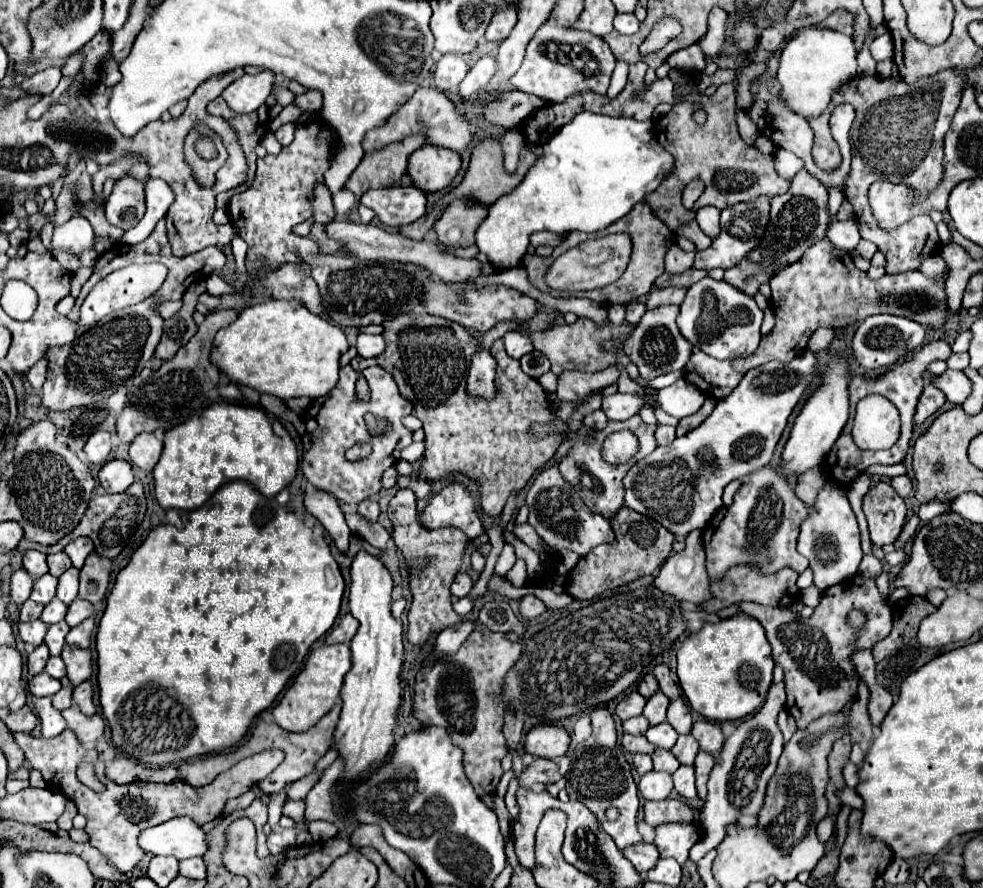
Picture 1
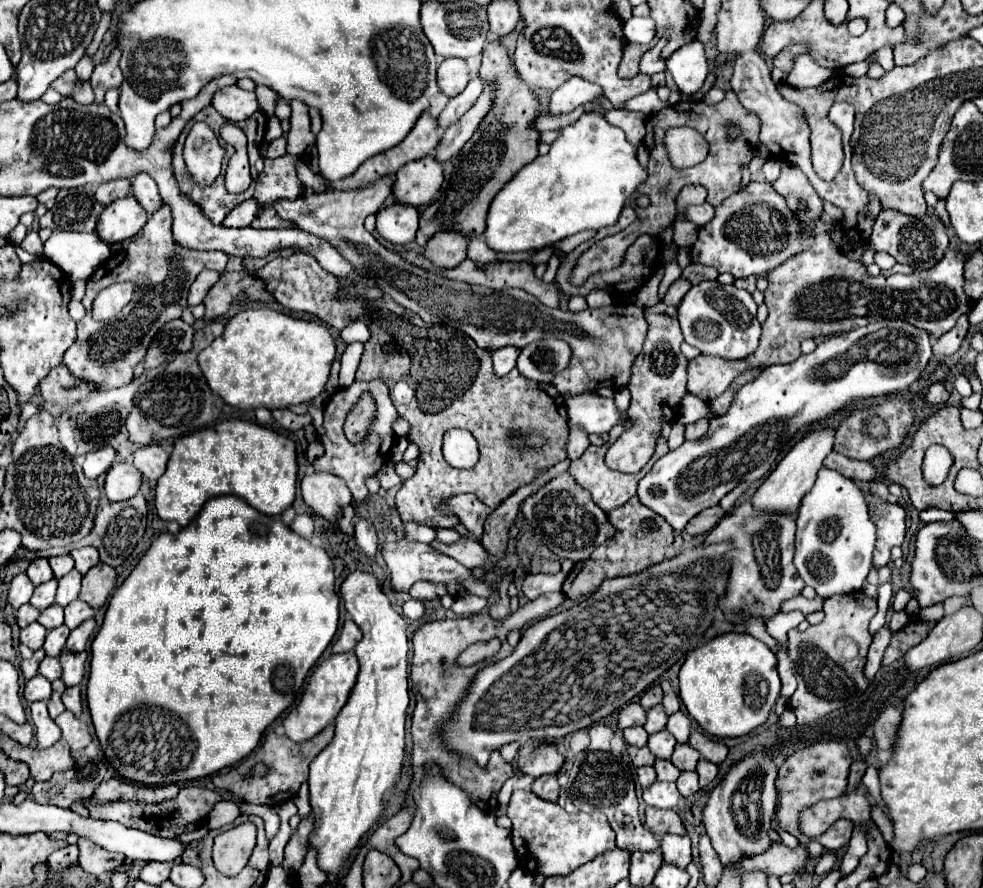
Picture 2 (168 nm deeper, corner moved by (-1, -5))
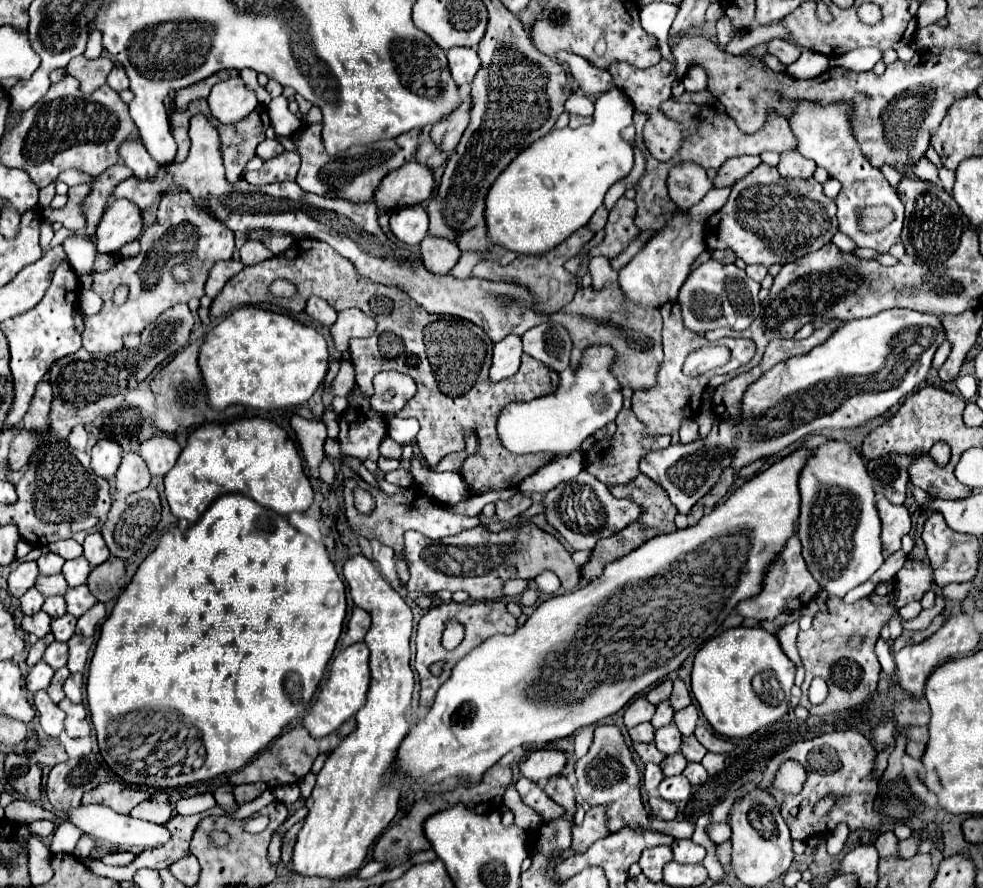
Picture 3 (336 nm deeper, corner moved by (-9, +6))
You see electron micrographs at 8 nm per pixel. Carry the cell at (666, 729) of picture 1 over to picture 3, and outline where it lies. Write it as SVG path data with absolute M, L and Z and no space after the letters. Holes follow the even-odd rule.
M666 725L662 729L656 731L656 737L654 737L654 745L664 753L664 755L672 755L680 749L680 731L676 729L676 725Z

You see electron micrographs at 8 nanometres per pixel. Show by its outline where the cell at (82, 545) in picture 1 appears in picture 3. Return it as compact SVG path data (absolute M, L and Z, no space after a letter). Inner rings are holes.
M90 533L84 541L84 557L90 561L92 567L104 563L110 557L110 551L100 533Z

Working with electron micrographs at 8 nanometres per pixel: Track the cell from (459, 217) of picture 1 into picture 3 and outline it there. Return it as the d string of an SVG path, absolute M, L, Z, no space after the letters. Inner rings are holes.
M426 237L420 243L420 253L426 269L432 269L436 275L446 275L460 259L458 245L452 245L452 241L444 241L438 237Z

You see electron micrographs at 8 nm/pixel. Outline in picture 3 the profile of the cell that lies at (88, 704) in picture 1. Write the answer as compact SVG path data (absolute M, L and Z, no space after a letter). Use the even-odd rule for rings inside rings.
M74 673L64 683L64 693L70 701L82 703L82 673Z

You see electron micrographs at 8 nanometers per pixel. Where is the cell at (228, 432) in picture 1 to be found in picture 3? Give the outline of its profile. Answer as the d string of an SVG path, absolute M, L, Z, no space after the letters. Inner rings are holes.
M236 419L230 423L214 423L198 427L182 449L174 469L164 477L168 505L178 519L196 523L200 515L222 495L240 493L264 505L266 509L286 517L294 511L304 513L314 491L302 467L302 457L286 431L268 419Z

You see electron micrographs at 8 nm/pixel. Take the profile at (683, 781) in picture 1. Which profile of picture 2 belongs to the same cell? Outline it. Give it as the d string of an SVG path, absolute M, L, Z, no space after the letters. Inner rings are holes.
M682 772L680 778L676 780L676 786L678 786L678 792L682 796L692 796L694 792L698 792L698 776L696 776L696 772Z

